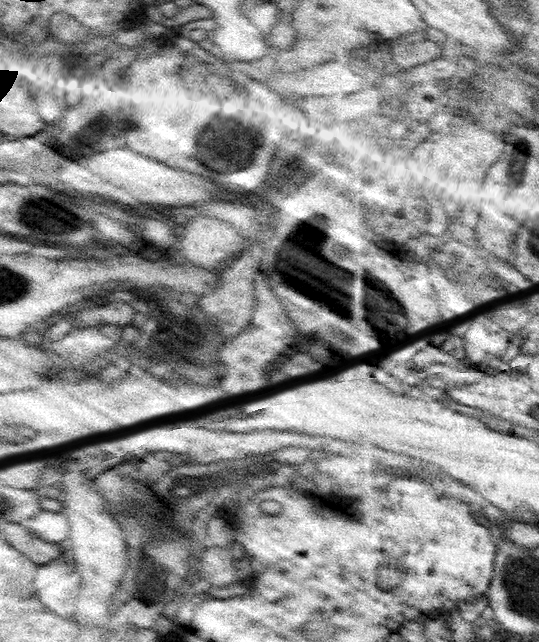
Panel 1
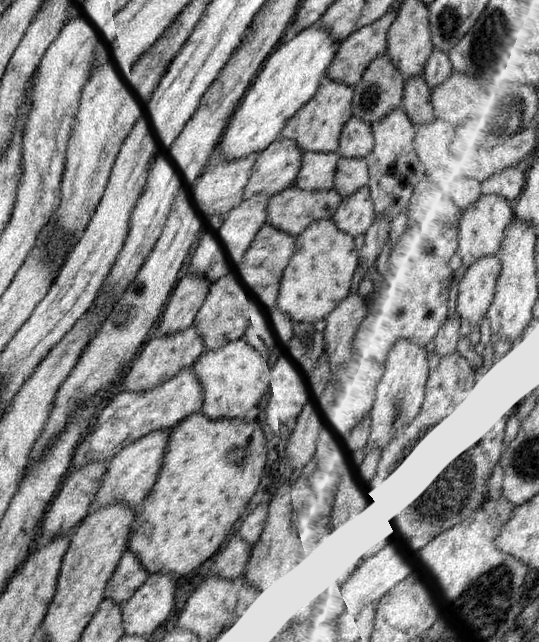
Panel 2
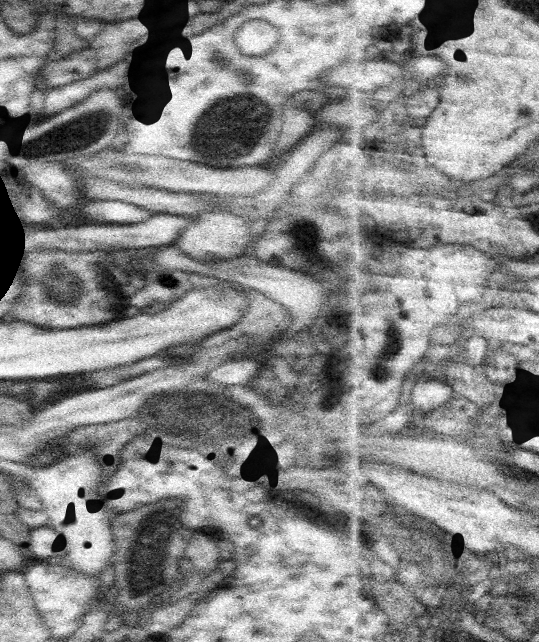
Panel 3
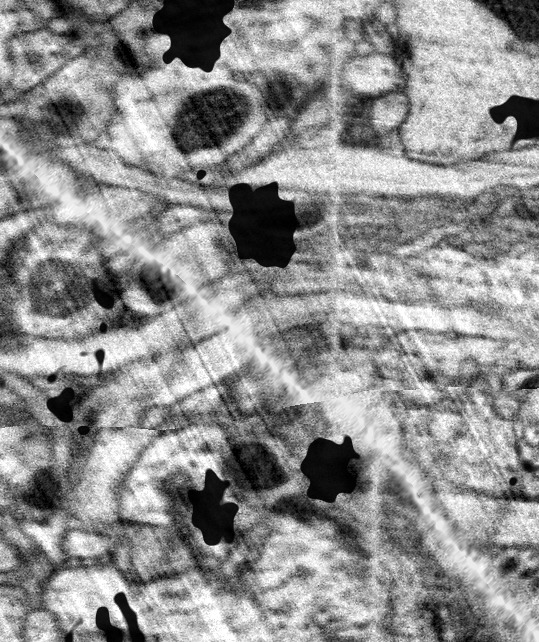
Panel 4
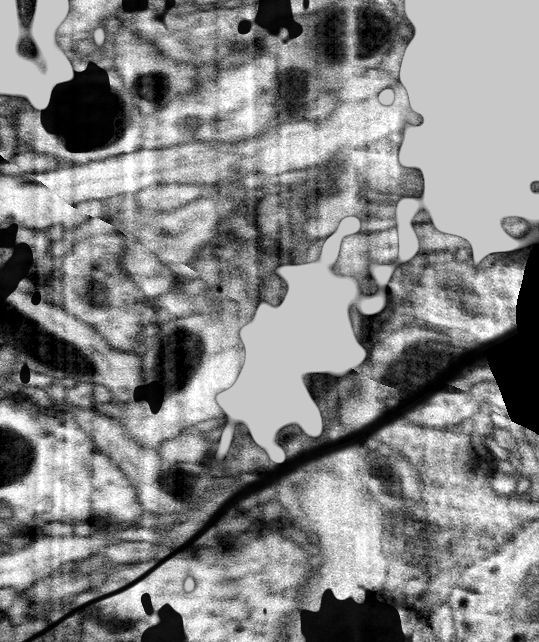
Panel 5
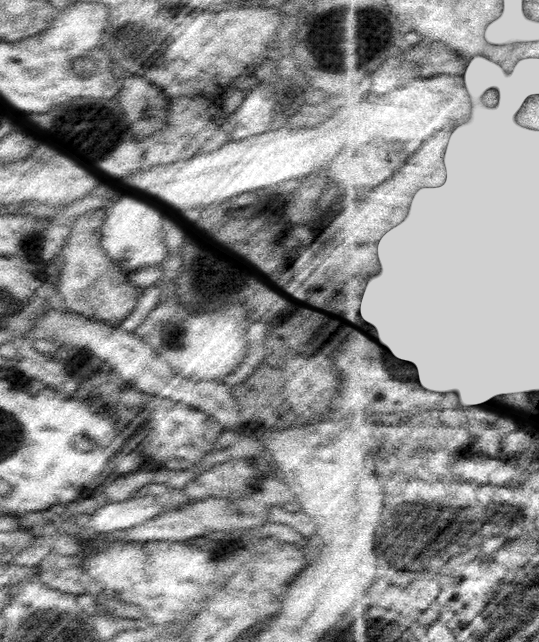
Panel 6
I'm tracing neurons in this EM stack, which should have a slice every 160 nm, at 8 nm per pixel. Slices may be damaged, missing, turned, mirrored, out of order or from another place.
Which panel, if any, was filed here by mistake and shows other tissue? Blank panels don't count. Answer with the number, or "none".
2

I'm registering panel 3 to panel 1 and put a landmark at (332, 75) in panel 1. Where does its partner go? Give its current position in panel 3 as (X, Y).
(347, 66)

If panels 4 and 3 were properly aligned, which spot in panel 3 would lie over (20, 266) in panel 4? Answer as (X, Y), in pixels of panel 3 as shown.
(28, 260)

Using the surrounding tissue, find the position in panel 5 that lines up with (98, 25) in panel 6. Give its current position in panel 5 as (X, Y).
(100, 10)

